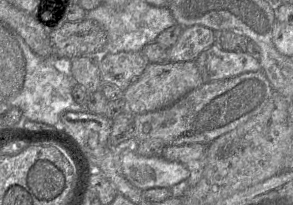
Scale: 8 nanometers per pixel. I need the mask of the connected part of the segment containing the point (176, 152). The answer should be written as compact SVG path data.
M200 143L169 145L163 148L162 157L185 165L189 170L186 184L188 187L194 187L203 175L207 146Z

